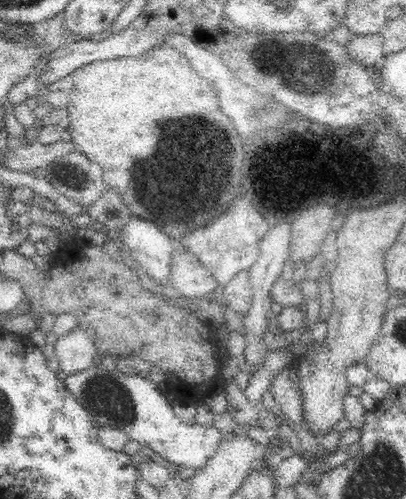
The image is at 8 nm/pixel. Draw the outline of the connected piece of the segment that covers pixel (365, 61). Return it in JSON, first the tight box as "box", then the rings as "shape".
{"box":[346,35,387,70],"shape":[[[350,35],[346,50],[353,62],[362,64],[370,70],[384,60],[387,53],[383,50],[383,35]]]}

